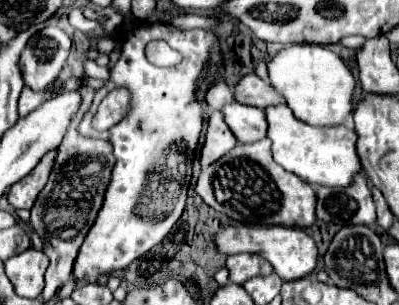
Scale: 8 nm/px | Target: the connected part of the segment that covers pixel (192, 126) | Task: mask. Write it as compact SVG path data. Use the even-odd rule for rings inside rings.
M139 24L125 28L123 52L111 68L111 78L97 90L97 96L79 126L79 132L89 136L91 120L101 100L117 88L131 92L127 116L105 134L115 148L117 162L101 212L73 264L73 278L77 284L95 284L103 274L127 268L135 258L157 246L181 216L191 180L193 150L197 148L203 128L203 114L201 104L195 100L195 88L199 74L207 68L209 50L213 46L217 46L217 38L205 30L179 32L167 24L149 30L143 30ZM151 40L165 40L173 50L183 54L183 60L173 68L151 66L145 58L145 44Z

